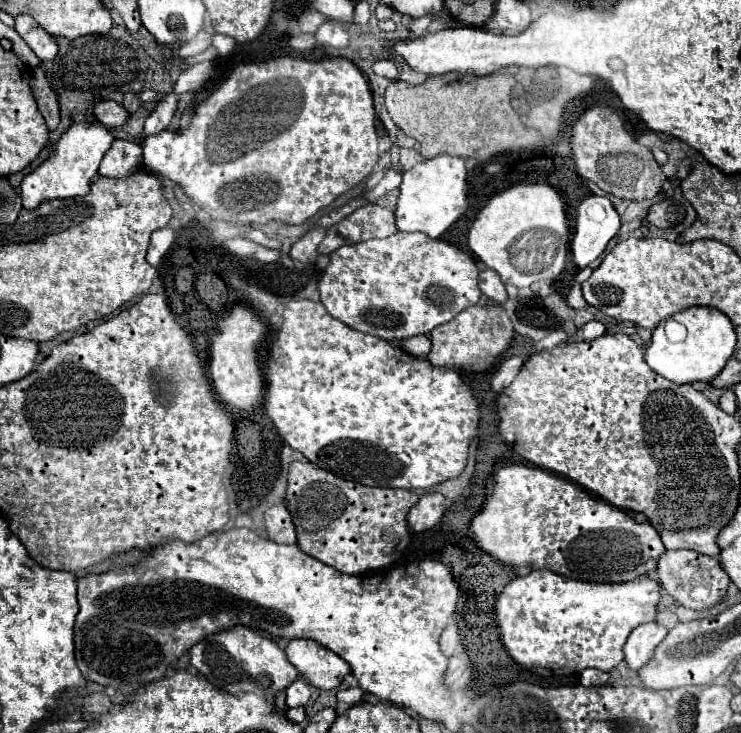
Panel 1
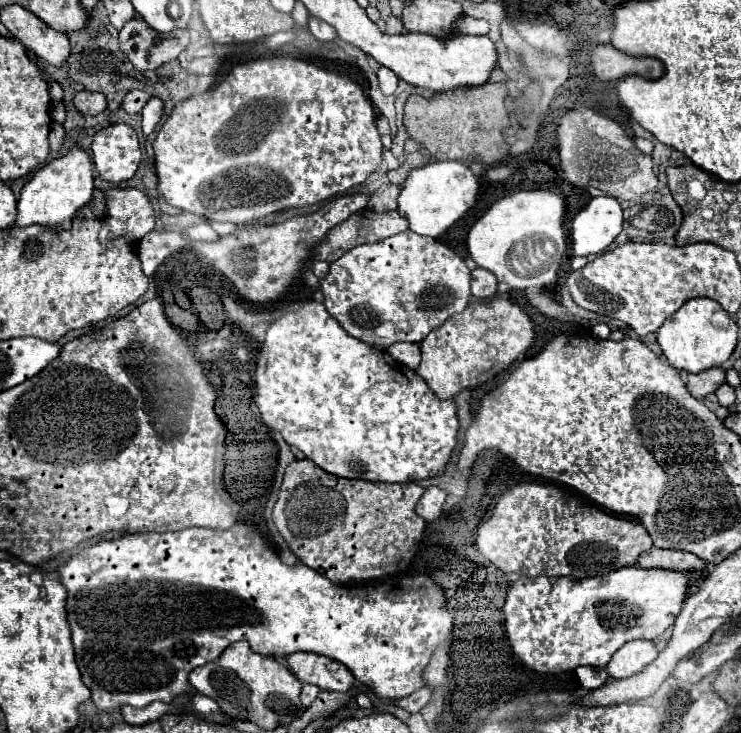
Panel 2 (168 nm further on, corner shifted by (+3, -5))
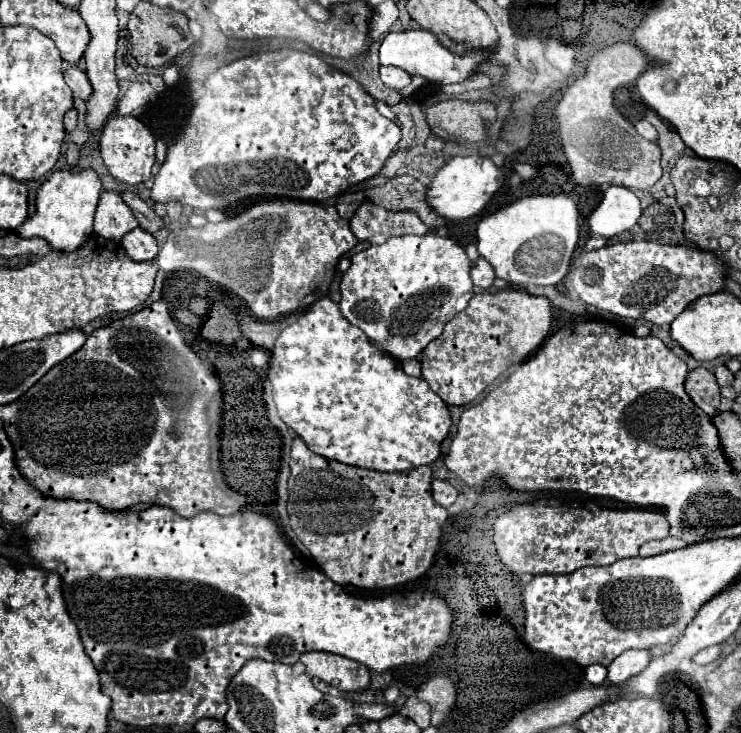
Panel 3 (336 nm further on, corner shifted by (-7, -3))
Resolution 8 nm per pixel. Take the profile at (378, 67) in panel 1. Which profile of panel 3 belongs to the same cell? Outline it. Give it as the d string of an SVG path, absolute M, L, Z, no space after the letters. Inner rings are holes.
M380 66L380 78L388 88L394 90L402 90L404 86L410 84L410 74L392 66Z

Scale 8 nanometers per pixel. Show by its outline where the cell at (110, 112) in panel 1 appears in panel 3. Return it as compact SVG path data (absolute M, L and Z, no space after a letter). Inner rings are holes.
M70 66L64 72L64 78L66 78L66 84L70 86L70 90L74 92L74 98L88 100L88 96L92 94L92 84L80 66Z

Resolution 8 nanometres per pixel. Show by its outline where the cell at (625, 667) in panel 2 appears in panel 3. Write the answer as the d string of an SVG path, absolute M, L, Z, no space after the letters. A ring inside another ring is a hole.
M628 650L614 658L614 662L608 666L608 680L612 684L622 684L630 676L640 674L650 660L652 660L650 650Z

